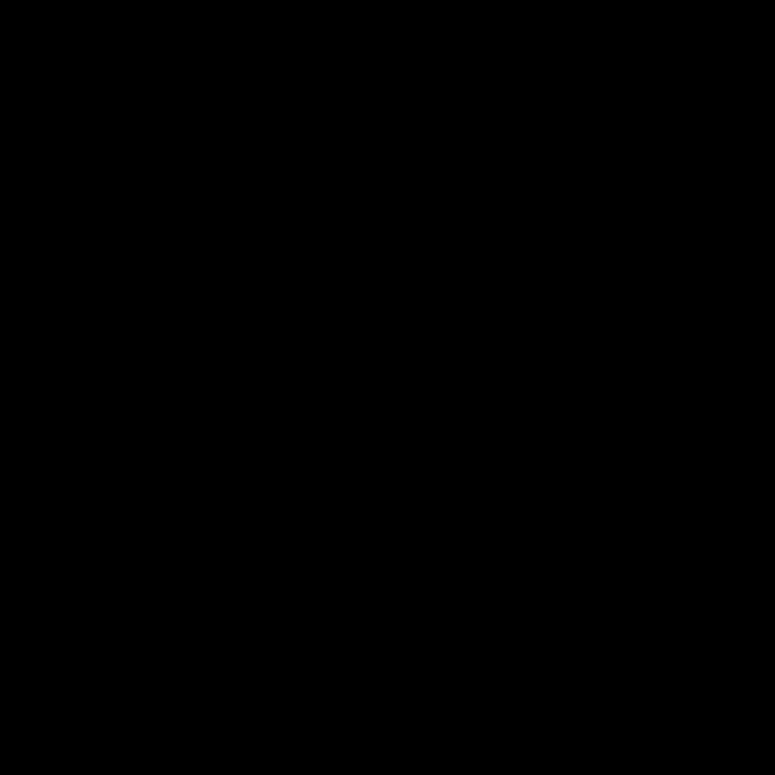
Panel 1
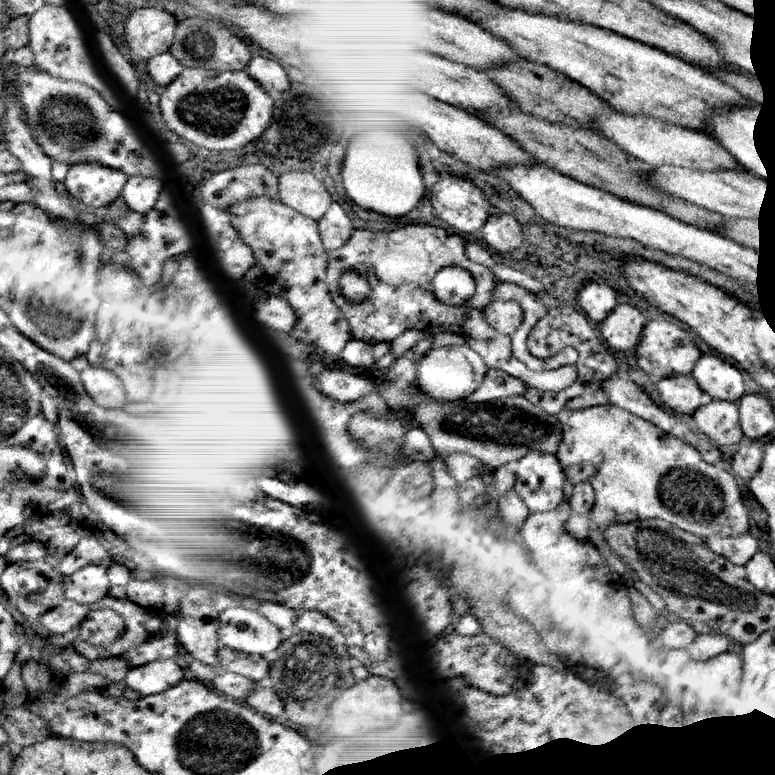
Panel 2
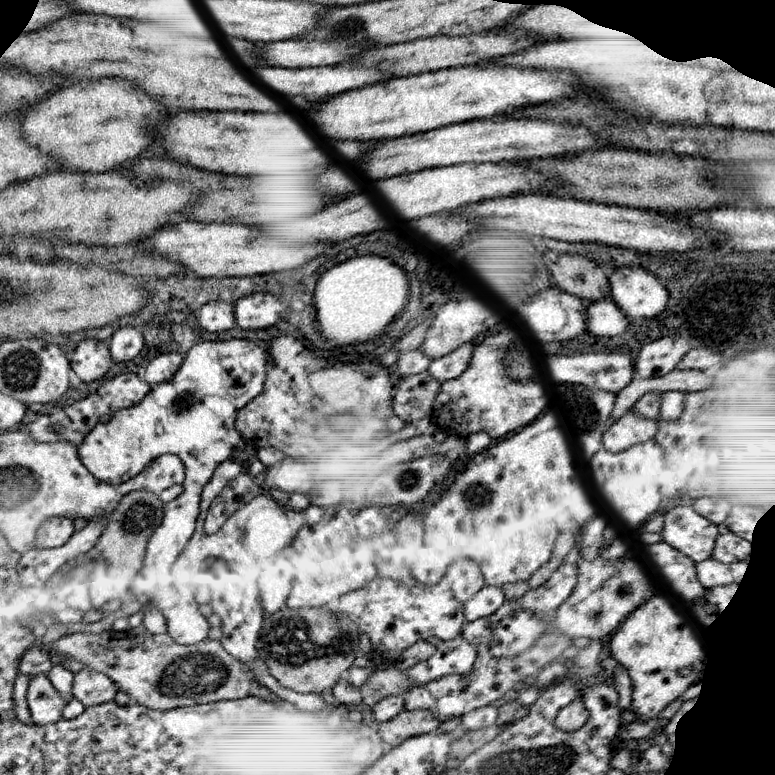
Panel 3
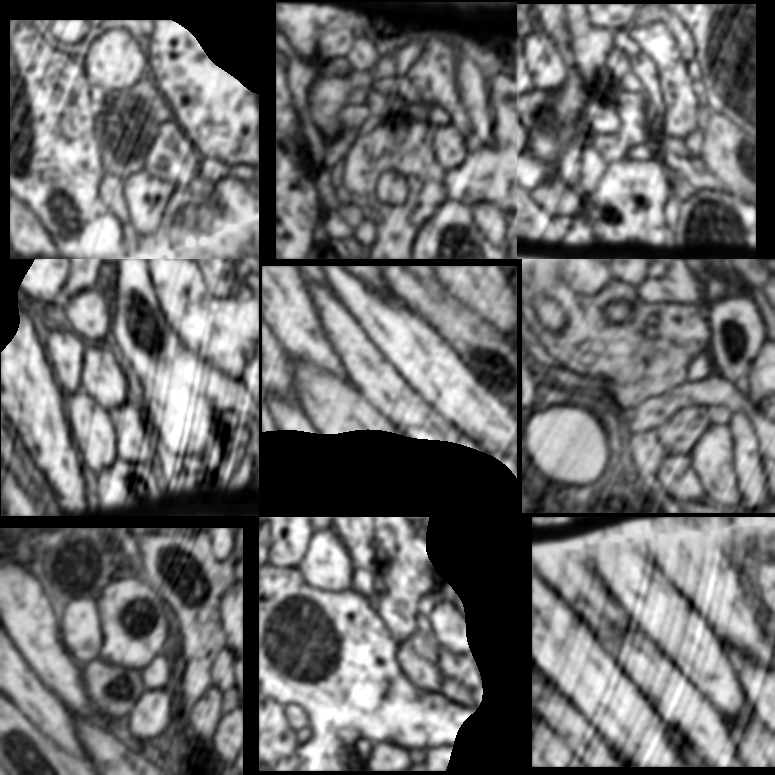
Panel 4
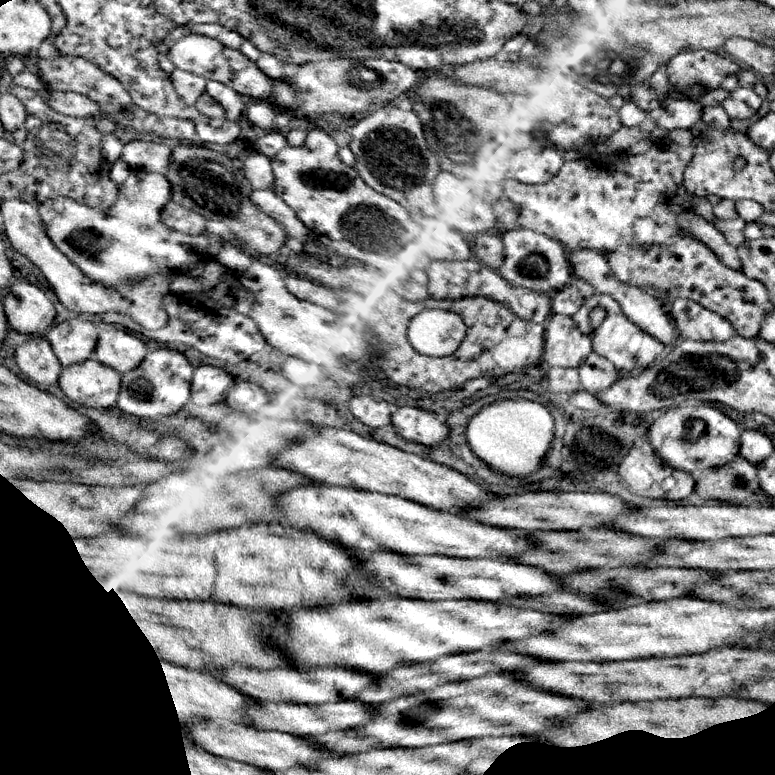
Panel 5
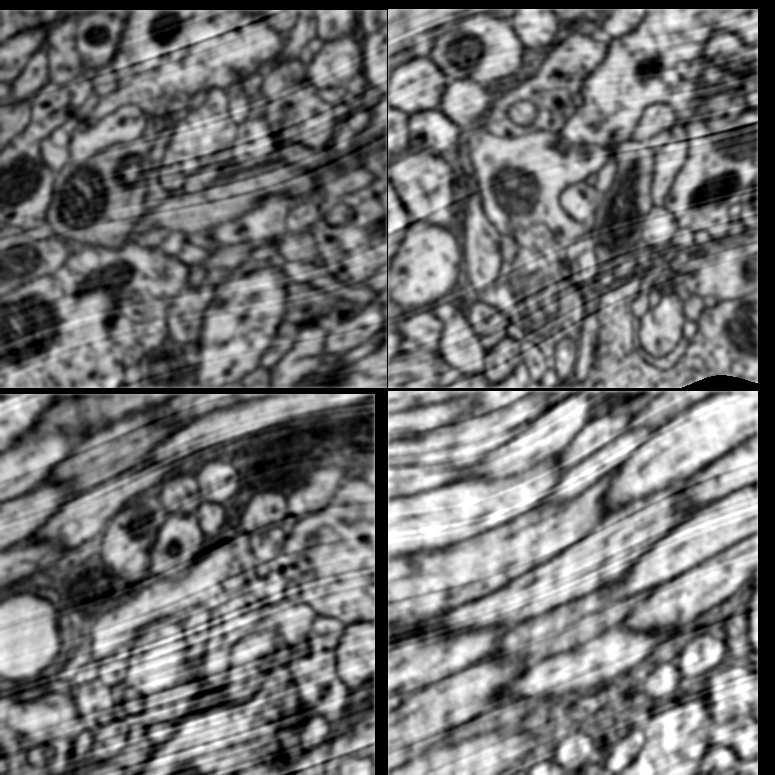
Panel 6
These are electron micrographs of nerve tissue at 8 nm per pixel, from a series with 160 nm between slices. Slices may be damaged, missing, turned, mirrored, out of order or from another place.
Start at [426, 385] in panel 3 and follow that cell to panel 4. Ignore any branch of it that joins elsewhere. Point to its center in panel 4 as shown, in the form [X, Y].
[680, 430]

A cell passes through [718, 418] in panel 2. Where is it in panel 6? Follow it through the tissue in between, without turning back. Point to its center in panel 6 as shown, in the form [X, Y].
[431, 130]

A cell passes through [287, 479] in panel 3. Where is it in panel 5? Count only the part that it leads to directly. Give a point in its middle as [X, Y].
[459, 280]

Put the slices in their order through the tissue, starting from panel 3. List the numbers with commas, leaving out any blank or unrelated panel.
3, 6, 5, 4, 2

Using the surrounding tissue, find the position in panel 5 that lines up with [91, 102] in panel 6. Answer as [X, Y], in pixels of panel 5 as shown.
[504, 197]

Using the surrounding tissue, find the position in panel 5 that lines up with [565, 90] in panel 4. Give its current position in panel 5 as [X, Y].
[199, 160]

